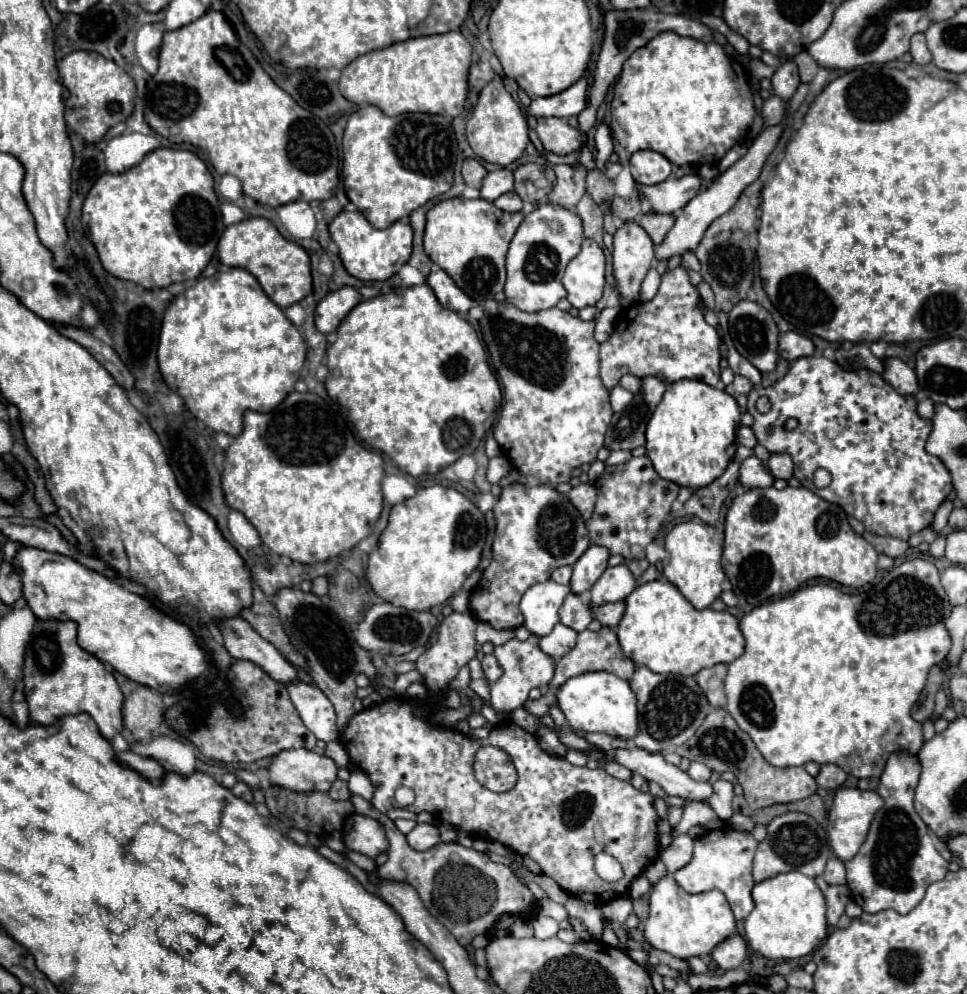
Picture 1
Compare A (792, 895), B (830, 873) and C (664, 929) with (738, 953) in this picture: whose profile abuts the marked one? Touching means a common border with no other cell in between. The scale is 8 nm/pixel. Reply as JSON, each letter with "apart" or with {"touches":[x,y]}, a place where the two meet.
{"A":{"touches":[745,941]},"B":"apart","C":{"touches":[720,942]}}

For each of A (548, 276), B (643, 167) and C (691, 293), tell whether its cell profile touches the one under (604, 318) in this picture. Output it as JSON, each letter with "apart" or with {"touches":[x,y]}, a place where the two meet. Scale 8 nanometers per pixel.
{"A":"apart","B":"apart","C":{"touches":[614,327]}}

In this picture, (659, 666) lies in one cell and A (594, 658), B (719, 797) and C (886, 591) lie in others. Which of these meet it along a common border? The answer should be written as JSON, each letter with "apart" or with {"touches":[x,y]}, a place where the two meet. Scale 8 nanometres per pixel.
{"A":{"touches":[622,649]},"B":"apart","C":{"touches":[744,640]}}

